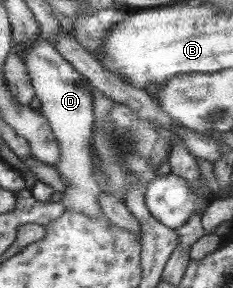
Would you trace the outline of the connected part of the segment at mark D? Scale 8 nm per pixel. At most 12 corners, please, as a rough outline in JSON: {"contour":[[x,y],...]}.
{"contour":[[46,39],[17,53],[60,151],[65,212],[104,218],[91,87]]}

